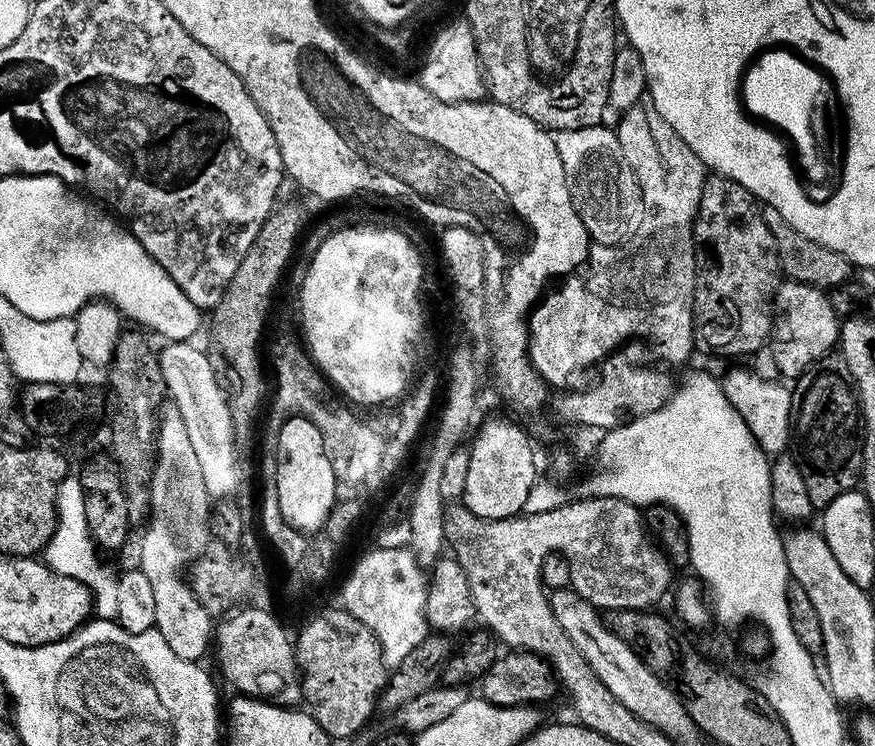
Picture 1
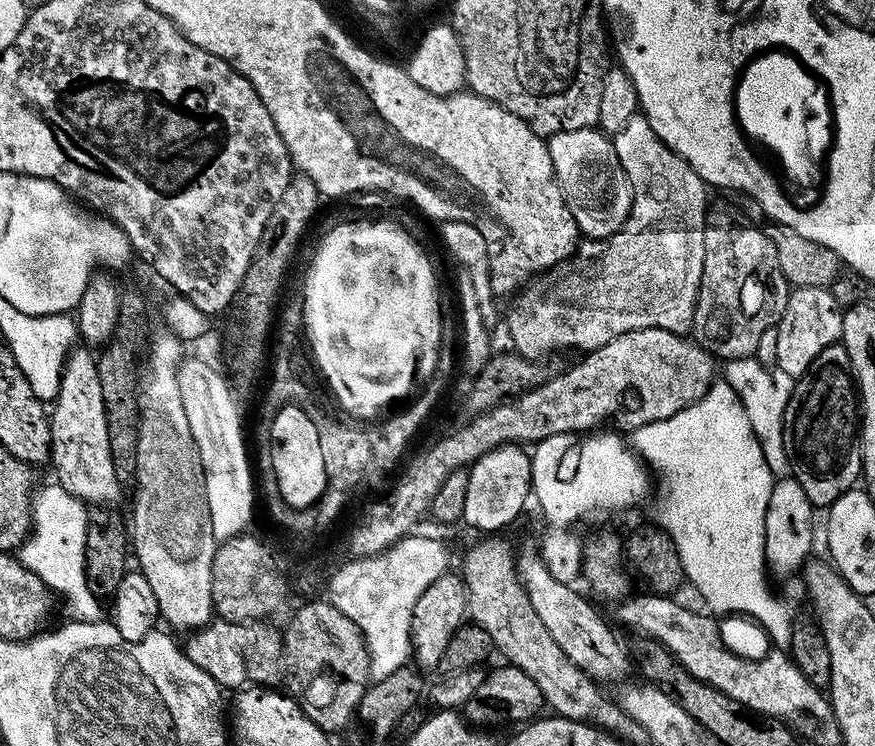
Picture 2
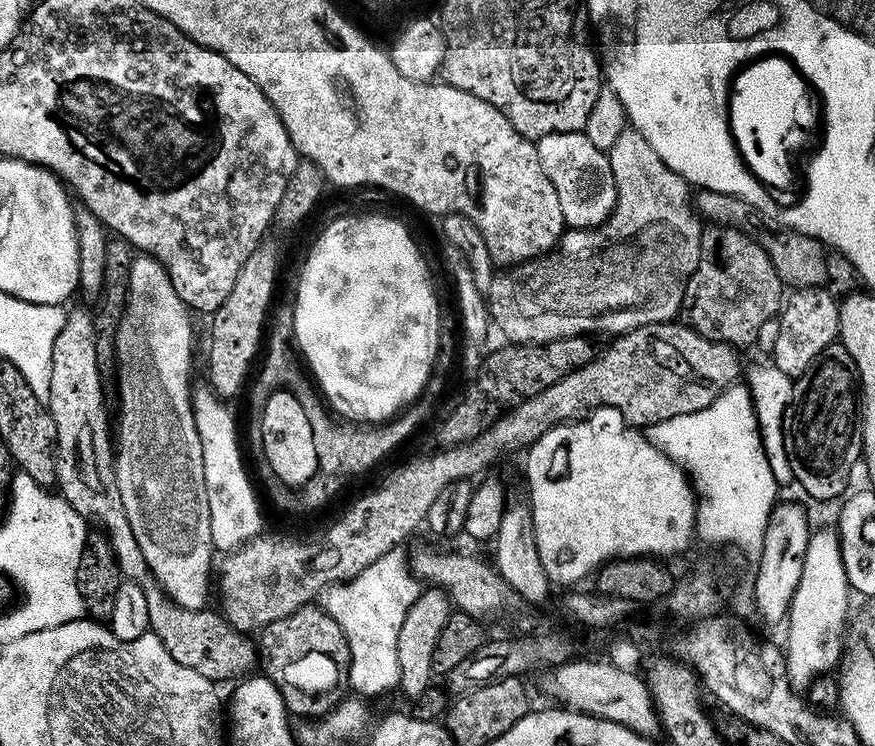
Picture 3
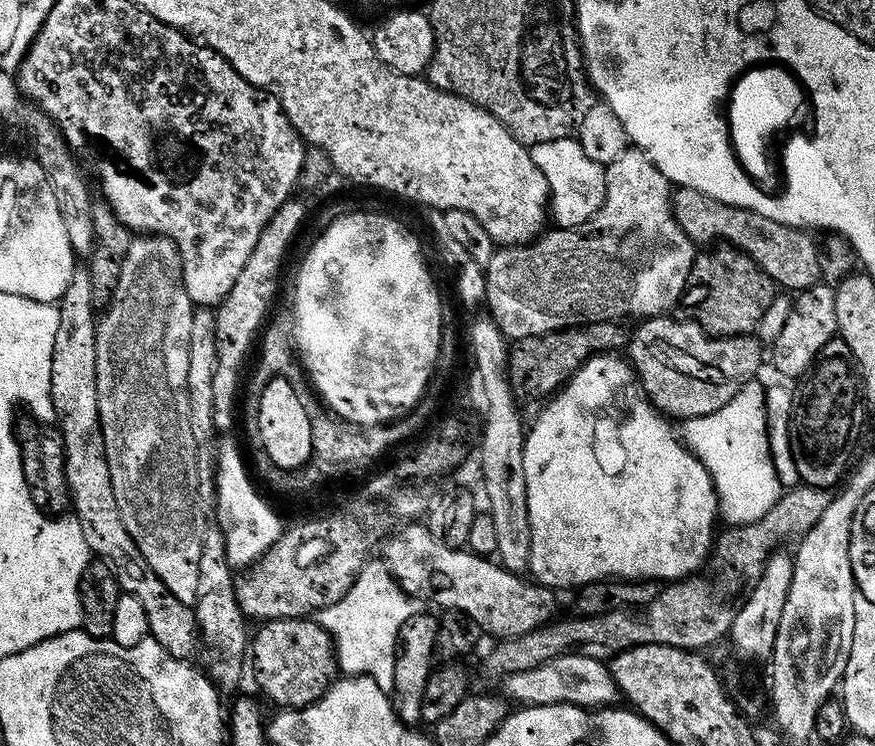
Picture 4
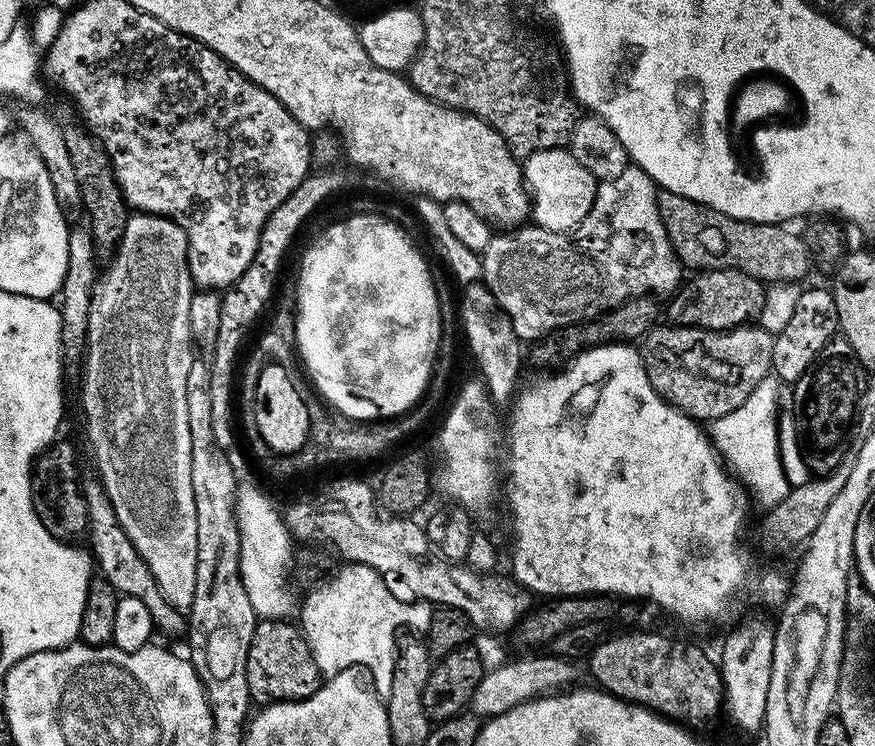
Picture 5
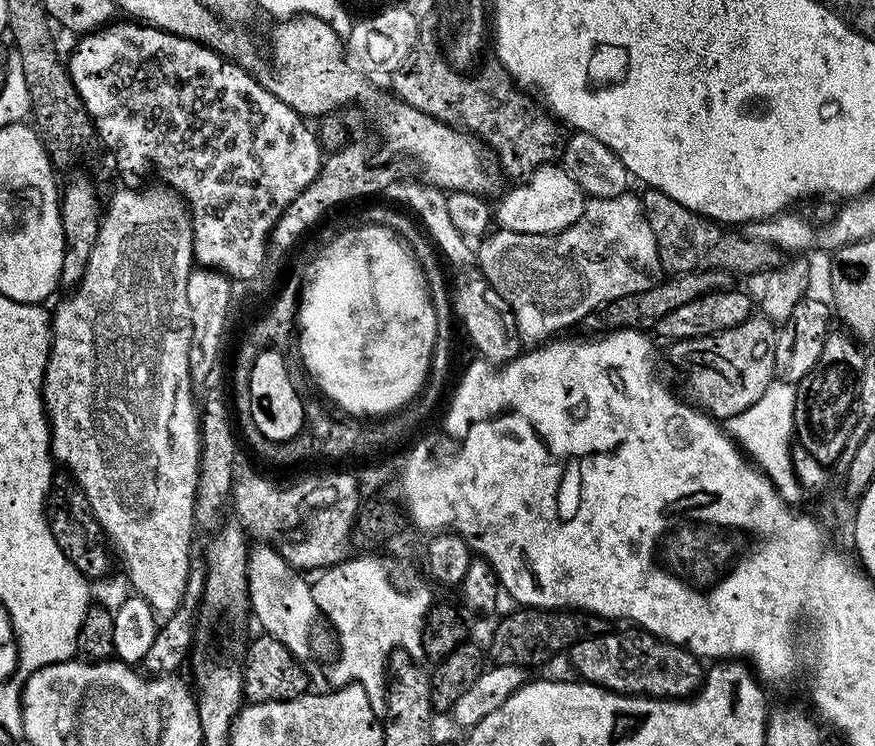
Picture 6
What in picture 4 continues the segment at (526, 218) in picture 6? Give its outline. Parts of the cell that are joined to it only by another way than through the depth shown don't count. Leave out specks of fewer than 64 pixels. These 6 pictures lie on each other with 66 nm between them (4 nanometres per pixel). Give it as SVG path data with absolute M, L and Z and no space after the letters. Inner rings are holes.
M576 138L566 140L555 140L554 142L538 142L531 145L534 166L542 172L548 183L548 199L550 201L550 216L554 221L557 220L561 229L576 228L580 224L586 223L595 212L602 206L606 198L606 168L599 164L585 153Z

